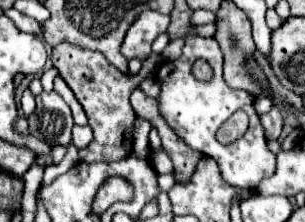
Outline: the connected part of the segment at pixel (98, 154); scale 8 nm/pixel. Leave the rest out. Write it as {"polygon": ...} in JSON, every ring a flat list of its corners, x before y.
{"polygon":[[60,44,60,48,54,48,51,60,58,74,64,78,64,82,70,86,70,90,82,104,88,116,88,126,94,130,94,140,86,148,80,150,80,160,118,162,118,160,128,158,132,154,132,128,136,120,136,114,130,106,130,94,142,80,154,76,154,72,158,70,158,64,162,64,162,56,150,54,150,60,146,60,142,70,132,78,122,74,100,52,80,50,70,44]]}

